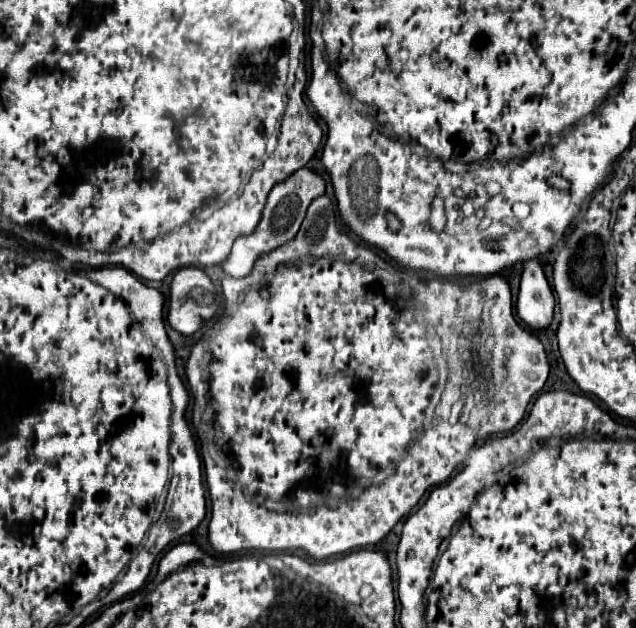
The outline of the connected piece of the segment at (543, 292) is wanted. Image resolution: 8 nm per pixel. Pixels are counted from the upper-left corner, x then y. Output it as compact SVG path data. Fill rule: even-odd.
M539 260L525 262L521 290L517 298L517 316L531 330L545 330L553 322L555 300L549 282L539 266Z

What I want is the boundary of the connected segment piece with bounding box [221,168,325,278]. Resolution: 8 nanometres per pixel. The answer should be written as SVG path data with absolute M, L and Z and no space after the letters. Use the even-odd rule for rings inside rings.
M301 168L297 170L295 174L291 174L291 178L287 182L281 182L279 186L275 186L275 190L271 190L269 194L269 202L263 210L263 218L255 230L255 234L249 234L249 236L243 236L243 238L237 238L235 240L235 246L227 258L227 262L221 264L221 268L225 270L225 274L233 276L233 278L245 278L251 274L253 270L253 264L255 260L265 254L265 252L271 252L279 246L283 246L285 242L293 240L295 234L299 232L301 228L301 222L305 218L305 212L309 208L309 204L323 196L325 194L325 182L321 176L317 176L315 172L307 170L307 168Z

